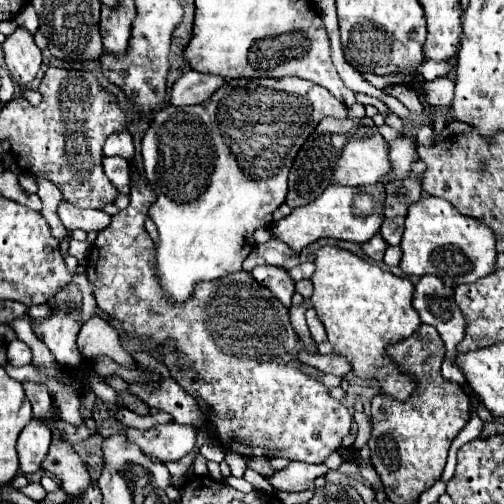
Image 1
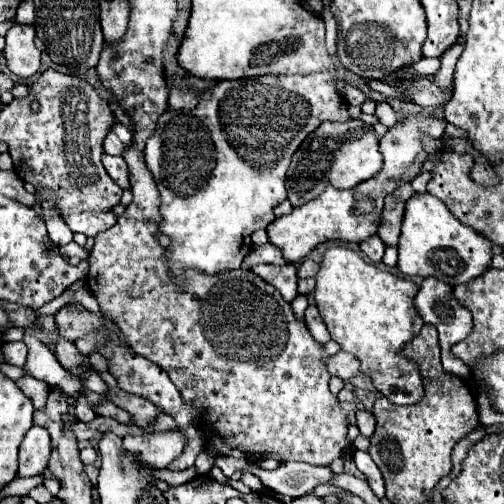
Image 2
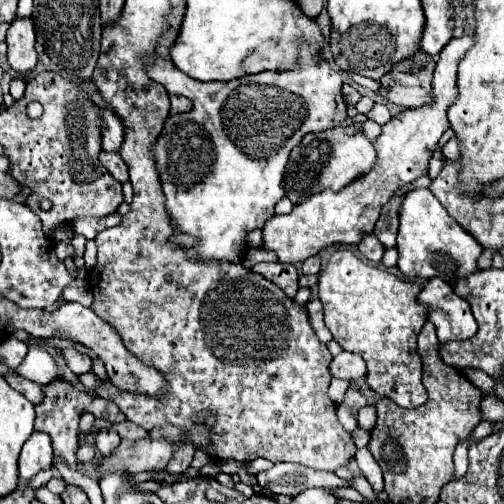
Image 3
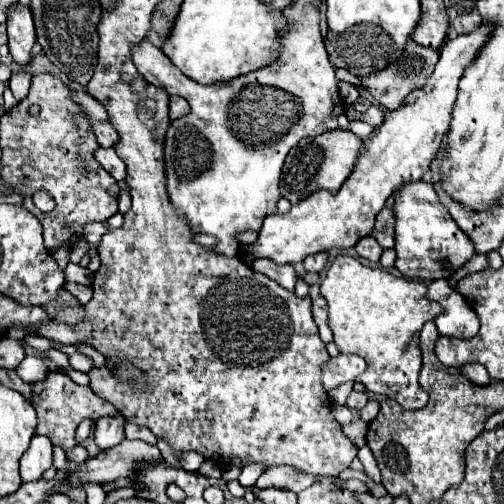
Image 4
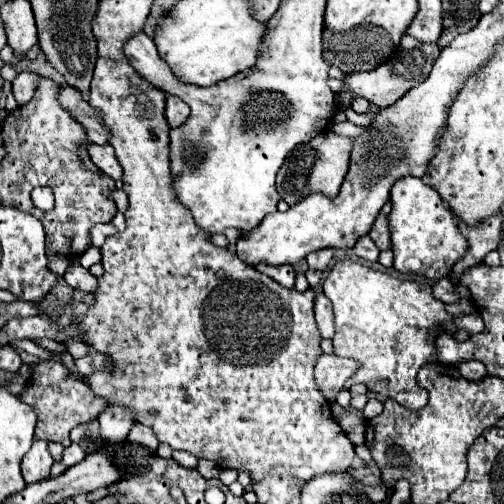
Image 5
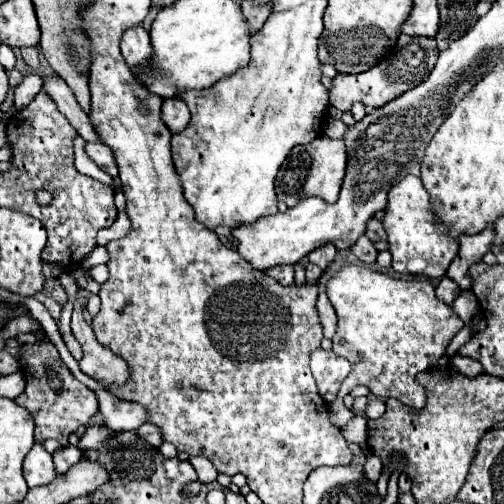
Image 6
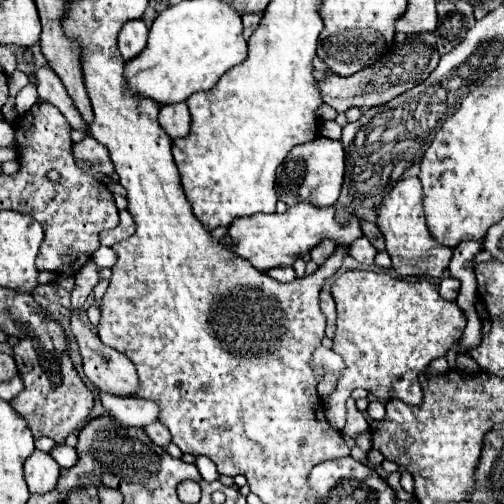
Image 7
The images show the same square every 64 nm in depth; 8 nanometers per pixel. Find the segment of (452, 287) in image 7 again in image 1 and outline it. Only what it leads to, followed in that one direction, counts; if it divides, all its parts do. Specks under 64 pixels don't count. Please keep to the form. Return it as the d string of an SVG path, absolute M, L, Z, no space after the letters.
M422 276L420 282L416 284L416 292L414 292L414 300L412 300L414 308L418 310L420 314L420 320L424 324L430 324L438 330L438 334L442 336L442 342L444 342L444 348L446 348L446 354L444 354L444 362L442 362L442 376L450 382L458 382L458 384L464 384L466 378L464 378L464 372L460 372L460 368L456 368L456 346L458 342L464 338L464 332L466 332L466 320L464 320L464 314L460 312L460 308L456 306L454 302L454 290L448 288L442 280L438 280L436 276Z

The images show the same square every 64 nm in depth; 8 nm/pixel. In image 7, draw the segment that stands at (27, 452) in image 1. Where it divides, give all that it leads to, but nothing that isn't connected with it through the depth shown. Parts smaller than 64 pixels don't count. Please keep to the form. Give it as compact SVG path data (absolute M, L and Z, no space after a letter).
M36 450L26 460L24 474L26 474L26 484L32 494L46 494L56 488L60 466L56 464L56 460L50 454Z

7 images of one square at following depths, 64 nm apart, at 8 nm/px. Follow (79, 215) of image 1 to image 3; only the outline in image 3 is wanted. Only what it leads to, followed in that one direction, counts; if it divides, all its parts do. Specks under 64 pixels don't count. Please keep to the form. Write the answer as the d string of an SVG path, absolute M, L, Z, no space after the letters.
M114 212L114 214L106 216L106 218L80 218L80 220L76 220L72 224L72 230L76 234L86 236L88 240L94 240L98 232L102 232L106 228L112 228L112 226L118 226L120 220L122 220L122 216L118 212Z

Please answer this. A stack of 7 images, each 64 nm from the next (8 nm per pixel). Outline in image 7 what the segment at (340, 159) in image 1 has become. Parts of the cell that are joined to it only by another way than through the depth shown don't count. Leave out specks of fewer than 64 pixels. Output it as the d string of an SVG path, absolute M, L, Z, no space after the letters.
M324 136L314 138L312 142L294 146L288 158L280 164L276 172L276 188L278 196L288 204L298 204L298 202L310 202L316 204L318 208L322 206L332 206L338 200L340 188L344 180L344 150L338 140L330 140Z

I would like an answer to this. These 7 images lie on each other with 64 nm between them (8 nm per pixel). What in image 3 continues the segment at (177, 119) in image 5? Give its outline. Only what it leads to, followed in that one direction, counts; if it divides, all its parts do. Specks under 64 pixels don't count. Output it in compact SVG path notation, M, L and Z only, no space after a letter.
M170 96L170 102L172 102L172 108L170 108L170 114L180 114L180 112L188 112L192 108L190 100L184 98L184 96Z

